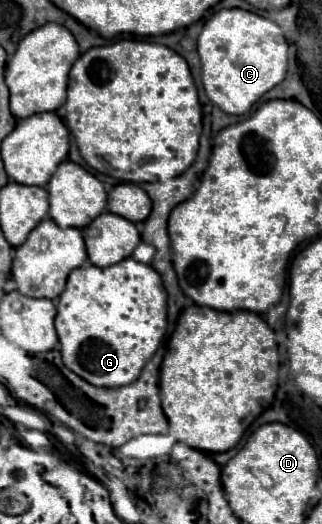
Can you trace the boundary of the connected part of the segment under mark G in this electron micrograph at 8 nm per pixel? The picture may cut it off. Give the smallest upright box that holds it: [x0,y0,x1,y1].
[56,257,168,387]

